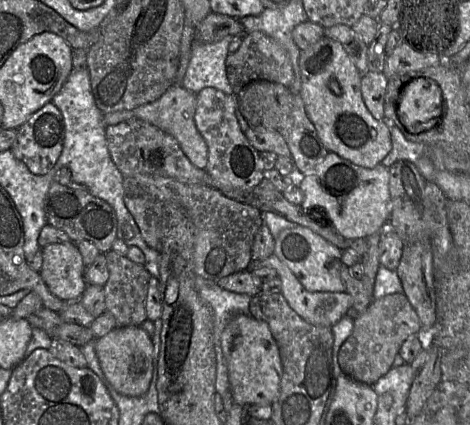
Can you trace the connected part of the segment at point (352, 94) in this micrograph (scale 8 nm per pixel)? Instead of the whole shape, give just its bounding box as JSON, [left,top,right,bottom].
[299,36,392,169]

